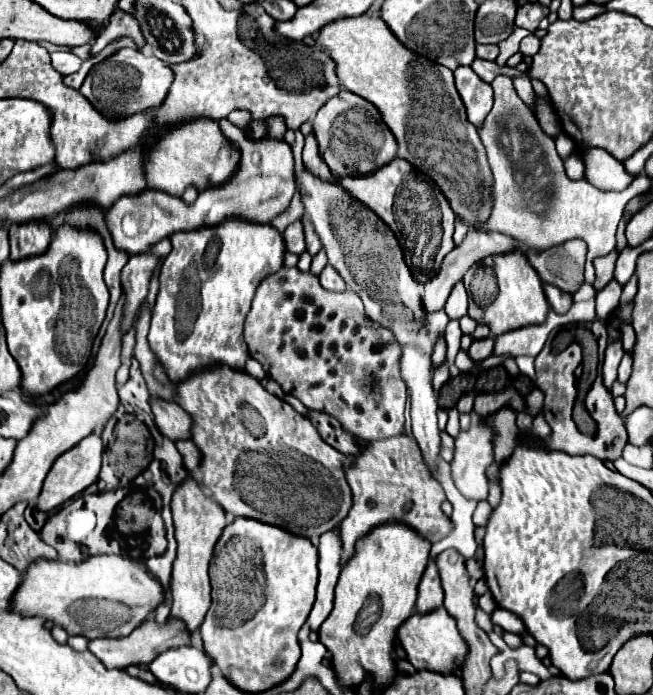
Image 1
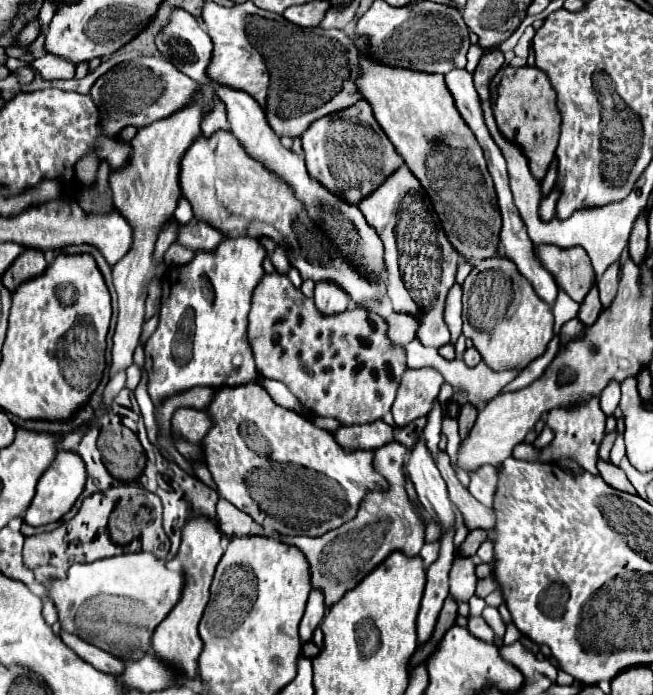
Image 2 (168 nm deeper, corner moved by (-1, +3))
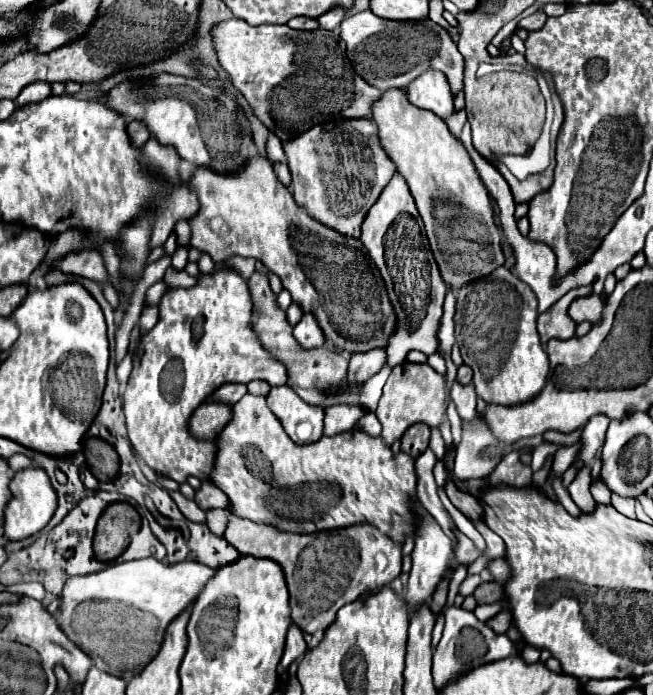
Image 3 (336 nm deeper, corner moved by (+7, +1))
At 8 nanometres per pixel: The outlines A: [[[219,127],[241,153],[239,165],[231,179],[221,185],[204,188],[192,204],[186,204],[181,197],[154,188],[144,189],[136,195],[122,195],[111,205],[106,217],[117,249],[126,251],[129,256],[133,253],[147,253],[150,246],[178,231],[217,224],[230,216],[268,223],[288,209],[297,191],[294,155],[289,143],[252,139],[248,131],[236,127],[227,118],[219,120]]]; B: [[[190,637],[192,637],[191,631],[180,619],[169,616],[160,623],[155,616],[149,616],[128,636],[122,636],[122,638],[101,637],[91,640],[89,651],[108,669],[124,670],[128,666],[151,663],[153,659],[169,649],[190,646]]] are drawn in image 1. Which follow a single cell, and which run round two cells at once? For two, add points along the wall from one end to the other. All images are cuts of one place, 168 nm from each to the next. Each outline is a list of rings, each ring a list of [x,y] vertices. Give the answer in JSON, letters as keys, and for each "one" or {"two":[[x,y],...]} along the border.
{"A":"one","B":"one"}

